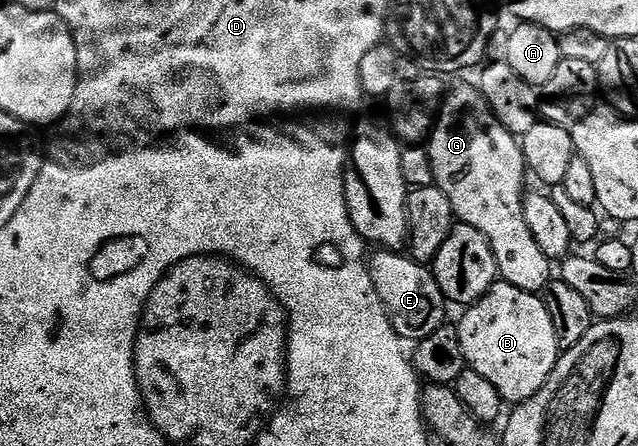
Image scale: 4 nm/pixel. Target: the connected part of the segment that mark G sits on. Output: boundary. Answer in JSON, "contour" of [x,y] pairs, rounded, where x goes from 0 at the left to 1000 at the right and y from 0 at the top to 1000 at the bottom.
{"contour":[[[751,191],[715,193],[710,202],[707,195],[697,209],[696,226],[690,231],[690,253],[685,256],[683,276],[669,312],[668,334],[680,377],[682,417],[699,430],[699,448],[705,448],[705,466],[716,500],[749,511],[749,520],[768,538],[782,621],[806,637],[806,646],[818,646],[832,659],[846,659],[854,650],[868,623],[868,587],[854,574],[850,556],[843,556],[837,529],[831,529],[831,511],[824,511],[821,343],[815,339],[810,303],[801,300],[762,233]]]}

